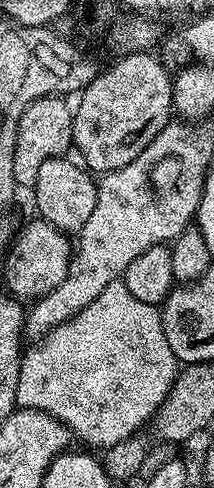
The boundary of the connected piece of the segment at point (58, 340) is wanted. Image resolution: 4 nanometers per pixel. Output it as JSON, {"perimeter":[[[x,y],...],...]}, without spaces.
{"perimeter":[[[123,280],[110,283],[90,304],[74,317],[56,326],[21,356],[18,389],[19,408],[50,413],[71,428],[86,443],[105,451],[122,440],[133,438],[143,424],[151,422],[176,380],[179,364],[165,339],[160,310],[155,304],[132,297]]]}

